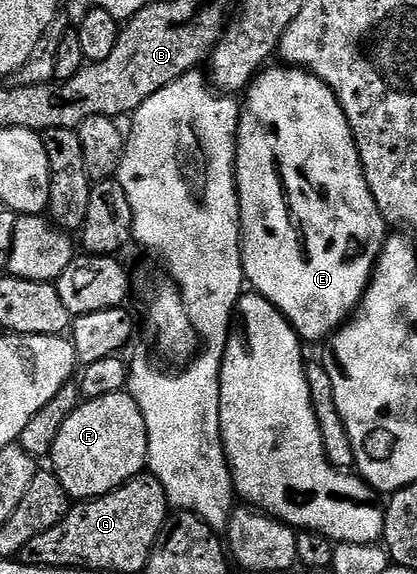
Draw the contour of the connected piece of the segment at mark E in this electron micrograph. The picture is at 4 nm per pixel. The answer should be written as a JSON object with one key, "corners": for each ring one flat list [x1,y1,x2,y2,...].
{"corners":[[268,66,248,85,242,100,240,128,236,131,236,192,240,196,240,253,244,267,245,281,292,323,292,329,300,335,301,341,316,344,327,341,332,333,345,323,359,308,364,298,364,291,376,271,376,260,386,239,386,221,374,202,374,194,370,194,370,186,364,177,360,165,360,155,354,142,354,134,350,130,350,122,342,110,336,95,312,72,291,66]]}

